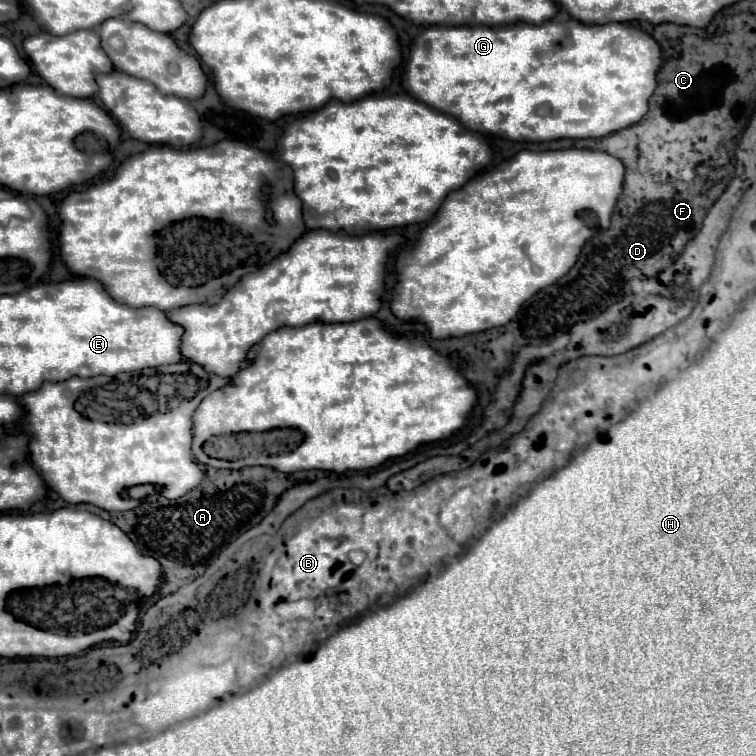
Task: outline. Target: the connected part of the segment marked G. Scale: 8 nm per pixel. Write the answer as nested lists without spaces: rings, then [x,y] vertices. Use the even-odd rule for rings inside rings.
[[[578,20],[566,22],[544,22],[540,26],[534,24],[508,24],[508,26],[432,26],[424,30],[414,46],[412,56],[406,68],[406,82],[410,82],[410,94],[424,104],[454,116],[466,128],[490,136],[504,136],[508,140],[528,140],[528,142],[548,142],[558,138],[602,138],[612,132],[624,130],[648,112],[648,100],[656,88],[656,74],[662,68],[662,48],[660,44],[642,28],[632,24],[582,24]]]

